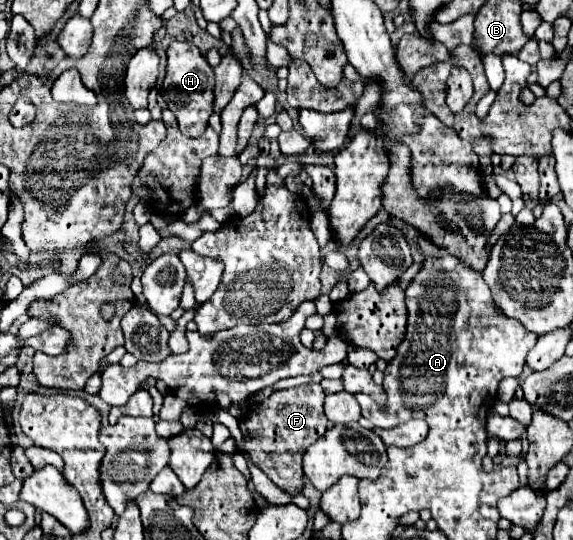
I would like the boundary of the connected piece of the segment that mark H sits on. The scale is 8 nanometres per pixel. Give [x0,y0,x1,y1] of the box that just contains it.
[162,41,214,137]

